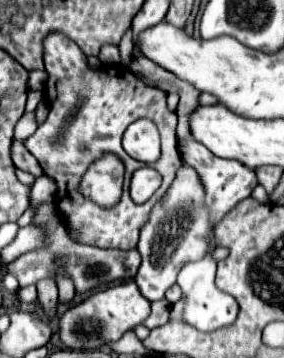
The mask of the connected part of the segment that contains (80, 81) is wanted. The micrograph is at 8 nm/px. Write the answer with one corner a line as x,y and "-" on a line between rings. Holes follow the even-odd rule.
49,32
43,38
43,60
45,70
49,74
49,82
45,84
45,96
51,102
51,110
47,120
35,130
35,134
25,140
25,146
39,160
45,176
57,182
57,212
61,212
61,216
65,218
67,228
77,226
77,230
81,230
81,244
131,250
137,246
139,232
149,220
151,208
165,196
181,166
175,134
177,114
167,108
163,90
147,86
141,78
131,74
127,66
103,66
99,70
89,70
85,54
81,54
79,46
73,44
71,38
61,32
-
77,108
77,114
70,118
69,114
-
137,118
153,120
161,134
161,158
149,166
163,176
163,184
157,194
149,198
147,204
135,204
129,196
131,174
143,168
143,162
129,158
121,144
127,126
133,124
-
107,152
115,154
125,164
123,194
121,200
111,208
103,208
79,192
81,178
89,164
93,164

